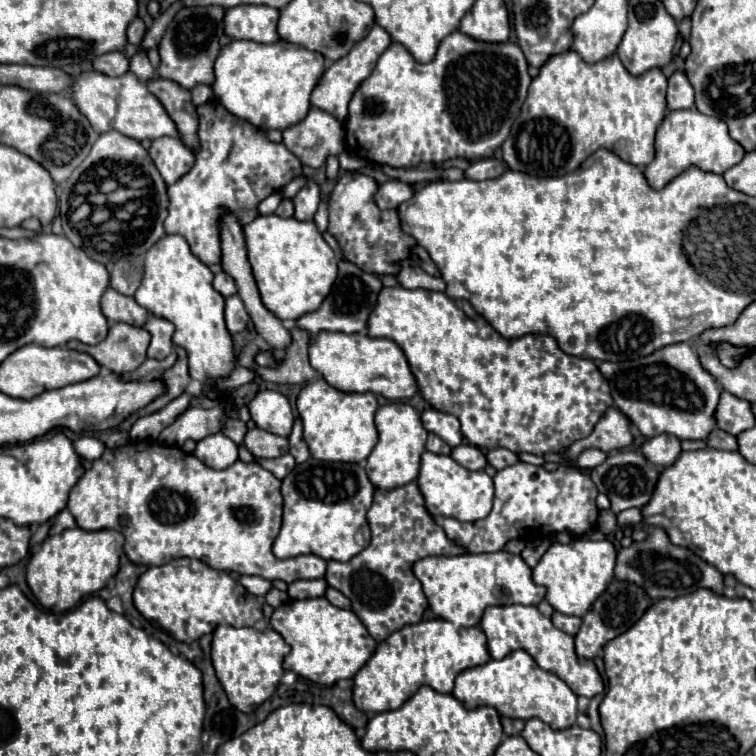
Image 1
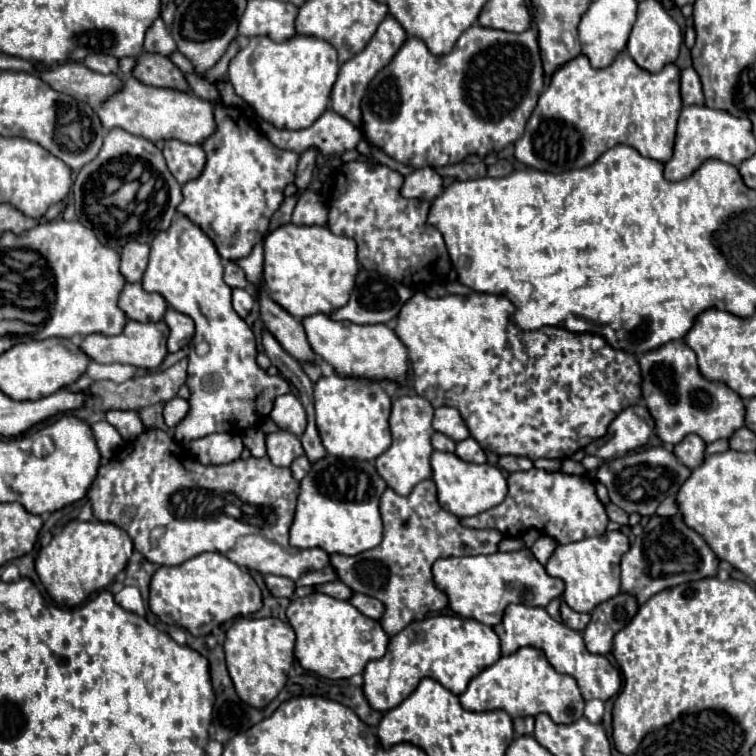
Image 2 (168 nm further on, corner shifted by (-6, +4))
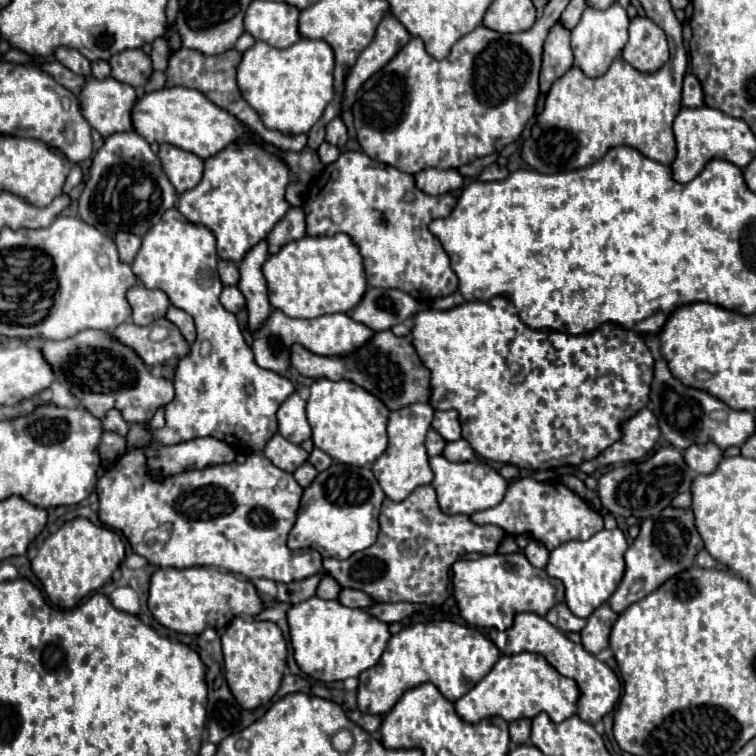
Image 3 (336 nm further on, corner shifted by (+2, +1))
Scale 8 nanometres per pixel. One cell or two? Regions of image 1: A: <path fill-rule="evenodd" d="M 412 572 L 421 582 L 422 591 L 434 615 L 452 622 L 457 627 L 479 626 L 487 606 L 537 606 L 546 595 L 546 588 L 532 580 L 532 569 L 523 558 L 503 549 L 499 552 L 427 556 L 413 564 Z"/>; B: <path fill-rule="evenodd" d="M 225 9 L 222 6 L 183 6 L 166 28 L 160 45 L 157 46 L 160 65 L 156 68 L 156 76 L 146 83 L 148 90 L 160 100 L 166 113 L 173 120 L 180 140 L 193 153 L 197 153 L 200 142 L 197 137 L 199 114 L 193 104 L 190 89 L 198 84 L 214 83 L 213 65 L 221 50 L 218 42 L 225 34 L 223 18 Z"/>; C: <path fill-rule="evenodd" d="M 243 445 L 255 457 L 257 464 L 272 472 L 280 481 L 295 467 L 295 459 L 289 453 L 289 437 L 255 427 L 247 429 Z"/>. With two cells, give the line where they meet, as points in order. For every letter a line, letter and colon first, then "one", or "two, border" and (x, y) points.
A: one
B: two, border (156, 76), (170, 79), (181, 87), (189, 89)
C: two, border (288, 453), (286, 452), (276, 457), (258, 458), (256, 460)

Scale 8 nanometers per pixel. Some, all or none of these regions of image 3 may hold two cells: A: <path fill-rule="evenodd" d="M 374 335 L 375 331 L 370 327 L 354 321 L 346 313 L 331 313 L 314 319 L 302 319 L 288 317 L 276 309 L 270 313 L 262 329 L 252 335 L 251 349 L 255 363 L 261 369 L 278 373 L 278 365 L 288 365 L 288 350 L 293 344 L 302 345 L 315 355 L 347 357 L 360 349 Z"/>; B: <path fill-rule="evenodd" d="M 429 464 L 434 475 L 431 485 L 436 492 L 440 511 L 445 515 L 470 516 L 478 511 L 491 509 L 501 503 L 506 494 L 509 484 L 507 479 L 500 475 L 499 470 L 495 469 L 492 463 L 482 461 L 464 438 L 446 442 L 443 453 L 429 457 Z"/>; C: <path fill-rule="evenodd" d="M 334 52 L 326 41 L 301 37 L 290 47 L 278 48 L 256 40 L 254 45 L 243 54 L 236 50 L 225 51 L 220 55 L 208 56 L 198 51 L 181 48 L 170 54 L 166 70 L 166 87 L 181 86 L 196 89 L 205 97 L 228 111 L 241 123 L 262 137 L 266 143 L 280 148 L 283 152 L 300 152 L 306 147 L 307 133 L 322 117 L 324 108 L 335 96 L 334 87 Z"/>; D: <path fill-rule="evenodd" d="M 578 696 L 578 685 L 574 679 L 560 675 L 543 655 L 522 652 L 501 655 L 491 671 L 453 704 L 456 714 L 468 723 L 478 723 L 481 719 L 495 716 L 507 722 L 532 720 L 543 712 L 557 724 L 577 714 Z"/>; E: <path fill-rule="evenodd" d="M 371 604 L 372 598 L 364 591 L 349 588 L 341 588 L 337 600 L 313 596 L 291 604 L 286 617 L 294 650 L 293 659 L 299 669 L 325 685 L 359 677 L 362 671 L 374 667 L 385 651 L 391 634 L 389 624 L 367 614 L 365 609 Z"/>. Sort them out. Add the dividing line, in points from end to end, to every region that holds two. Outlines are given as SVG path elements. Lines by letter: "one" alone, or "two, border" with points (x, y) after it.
A: one
B: two, border (442, 454), (445, 458), (452, 461), (479, 458)
C: two, border (242, 54), (235, 69), (235, 81), (241, 98), (268, 129), (306, 134)
D: one
E: two, border (337, 600), (346, 606), (358, 607), (364, 610)

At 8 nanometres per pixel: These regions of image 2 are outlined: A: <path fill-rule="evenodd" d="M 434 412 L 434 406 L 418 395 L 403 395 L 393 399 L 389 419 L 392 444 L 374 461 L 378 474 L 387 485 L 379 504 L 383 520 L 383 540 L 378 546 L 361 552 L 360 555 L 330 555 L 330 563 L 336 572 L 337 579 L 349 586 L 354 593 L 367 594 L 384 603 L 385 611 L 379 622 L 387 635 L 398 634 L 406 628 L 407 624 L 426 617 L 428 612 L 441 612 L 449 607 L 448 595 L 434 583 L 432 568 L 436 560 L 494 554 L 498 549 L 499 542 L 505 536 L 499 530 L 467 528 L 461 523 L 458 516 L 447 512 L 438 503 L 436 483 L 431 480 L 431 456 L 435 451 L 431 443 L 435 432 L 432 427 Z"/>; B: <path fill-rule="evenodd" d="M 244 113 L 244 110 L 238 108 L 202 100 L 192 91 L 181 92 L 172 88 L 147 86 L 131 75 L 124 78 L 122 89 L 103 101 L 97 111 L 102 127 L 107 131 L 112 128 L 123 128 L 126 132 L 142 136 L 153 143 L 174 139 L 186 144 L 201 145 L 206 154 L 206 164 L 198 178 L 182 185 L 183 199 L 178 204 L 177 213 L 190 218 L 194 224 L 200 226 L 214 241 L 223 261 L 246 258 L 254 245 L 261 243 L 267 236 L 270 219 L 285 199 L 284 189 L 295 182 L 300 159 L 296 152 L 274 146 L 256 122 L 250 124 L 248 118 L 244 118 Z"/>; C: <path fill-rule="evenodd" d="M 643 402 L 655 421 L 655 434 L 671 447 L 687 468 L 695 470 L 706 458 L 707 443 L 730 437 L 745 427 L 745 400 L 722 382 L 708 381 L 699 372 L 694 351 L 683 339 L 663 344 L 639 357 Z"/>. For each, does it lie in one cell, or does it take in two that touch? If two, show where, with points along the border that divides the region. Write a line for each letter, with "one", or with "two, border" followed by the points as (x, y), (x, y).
A: two, border (430, 478), (422, 479), (405, 495), (396, 492), (391, 487), (387, 487)
B: two, border (216, 104), (213, 108), (216, 129), (201, 145)
C: two, border (707, 442), (699, 435), (689, 433), (671, 447)

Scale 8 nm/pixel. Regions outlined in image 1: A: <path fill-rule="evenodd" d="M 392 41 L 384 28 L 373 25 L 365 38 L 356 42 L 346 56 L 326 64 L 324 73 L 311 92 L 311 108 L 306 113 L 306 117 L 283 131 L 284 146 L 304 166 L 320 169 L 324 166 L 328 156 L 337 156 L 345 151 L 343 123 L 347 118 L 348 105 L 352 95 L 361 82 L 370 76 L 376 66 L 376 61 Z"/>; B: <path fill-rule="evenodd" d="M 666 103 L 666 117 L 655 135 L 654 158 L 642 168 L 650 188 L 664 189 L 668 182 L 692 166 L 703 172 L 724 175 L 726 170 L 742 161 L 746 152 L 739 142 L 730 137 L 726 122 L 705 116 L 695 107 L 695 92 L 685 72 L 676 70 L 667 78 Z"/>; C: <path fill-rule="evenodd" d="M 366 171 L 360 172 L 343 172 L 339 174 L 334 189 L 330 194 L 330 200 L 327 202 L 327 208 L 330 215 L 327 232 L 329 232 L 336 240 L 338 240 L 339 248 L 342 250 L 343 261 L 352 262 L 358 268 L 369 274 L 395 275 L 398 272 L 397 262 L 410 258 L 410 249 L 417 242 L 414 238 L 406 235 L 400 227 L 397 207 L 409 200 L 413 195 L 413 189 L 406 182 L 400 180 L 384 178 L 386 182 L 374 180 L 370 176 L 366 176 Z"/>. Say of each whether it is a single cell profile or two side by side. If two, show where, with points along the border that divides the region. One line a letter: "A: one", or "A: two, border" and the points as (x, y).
A: two, border (311, 107), (319, 107), (327, 111), (342, 123)
B: two, border (694, 107), (680, 109), (667, 111)
C: two, border (379, 182), (372, 197), (373, 201), (381, 209), (396, 209)

